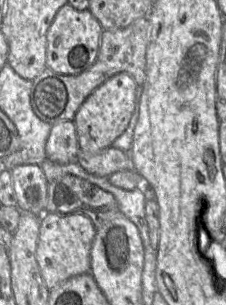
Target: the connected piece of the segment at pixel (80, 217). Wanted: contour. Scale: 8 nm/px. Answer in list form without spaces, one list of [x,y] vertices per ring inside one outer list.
[[[83,214],[41,215],[36,260],[47,288],[54,289],[75,276],[90,273],[91,248],[97,229]]]

